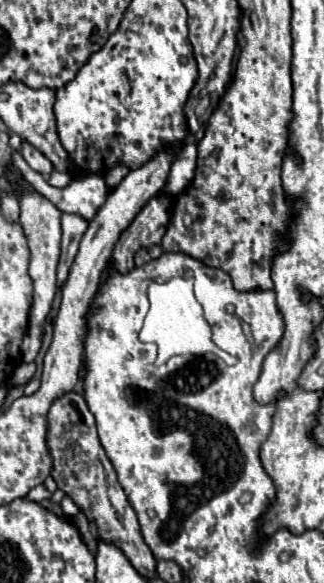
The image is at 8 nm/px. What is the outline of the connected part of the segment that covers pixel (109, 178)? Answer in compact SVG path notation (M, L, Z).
M117 165L117 167L113 167L111 171L107 171L107 173L105 173L105 183L107 183L107 187L109 187L109 189L115 189L129 171L125 165Z

